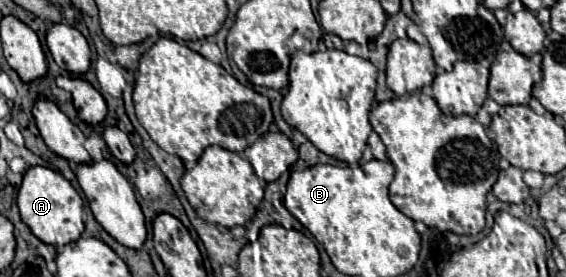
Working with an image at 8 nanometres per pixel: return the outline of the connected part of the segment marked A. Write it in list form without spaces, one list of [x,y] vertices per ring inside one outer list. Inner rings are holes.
[[[33,166],[25,172],[23,184],[17,194],[17,206],[21,220],[31,228],[31,232],[45,244],[51,246],[65,246],[75,242],[83,234],[83,202],[81,196],[75,192],[75,188],[69,184],[69,180],[63,178],[63,174]]]

